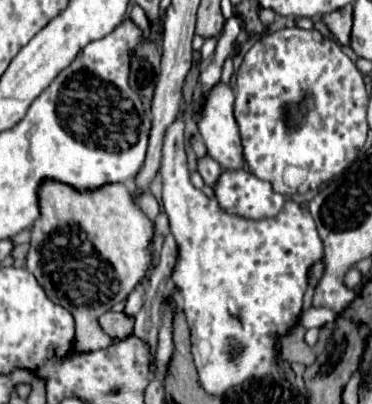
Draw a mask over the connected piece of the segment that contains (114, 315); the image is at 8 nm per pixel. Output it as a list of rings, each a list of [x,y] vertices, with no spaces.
[[[106,312],[98,318],[98,324],[100,328],[110,334],[112,338],[118,336],[118,338],[126,338],[128,334],[132,334],[132,326],[134,326],[134,318],[128,318],[124,316],[122,312]]]

